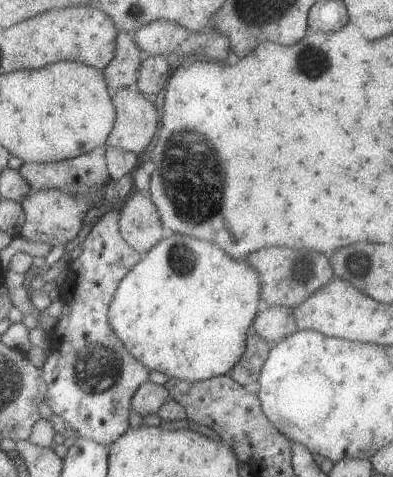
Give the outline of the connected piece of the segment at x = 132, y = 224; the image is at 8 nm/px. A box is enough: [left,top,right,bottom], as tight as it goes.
[119,189,164,254]

